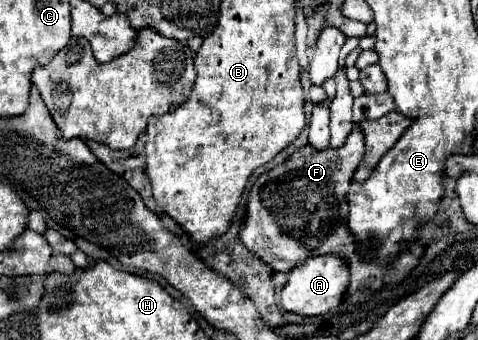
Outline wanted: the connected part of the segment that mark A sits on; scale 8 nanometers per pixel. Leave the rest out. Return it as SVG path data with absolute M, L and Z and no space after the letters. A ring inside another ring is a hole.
M340 257L304 259L288 273L288 281L282 289L282 307L288 313L296 313L302 317L326 315L330 309L342 303L346 283L348 283L348 273L344 273L344 261L340 261Z

